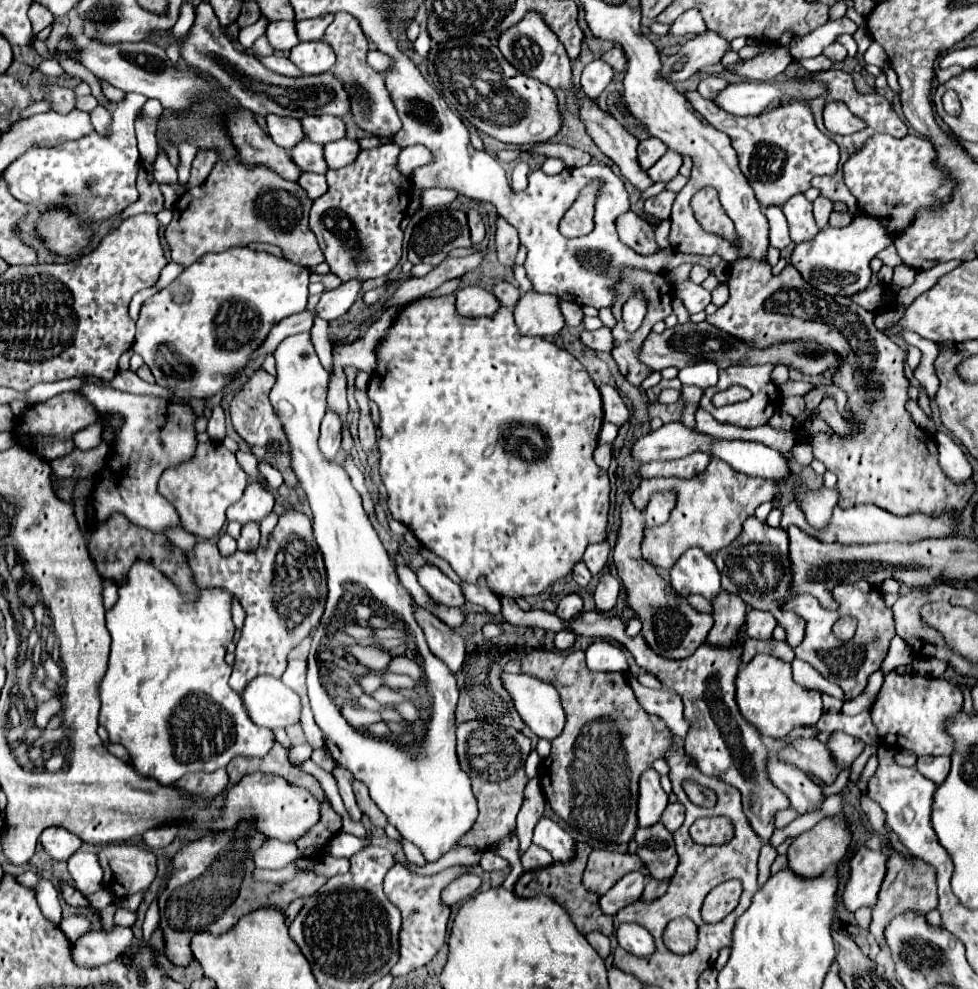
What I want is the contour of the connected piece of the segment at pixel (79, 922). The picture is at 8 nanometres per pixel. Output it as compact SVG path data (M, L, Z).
M68 917L68 919L62 919L60 929L64 931L64 935L66 935L68 939L76 939L76 937L80 937L84 931L90 929L90 923L88 923L88 919L84 919L84 917Z

